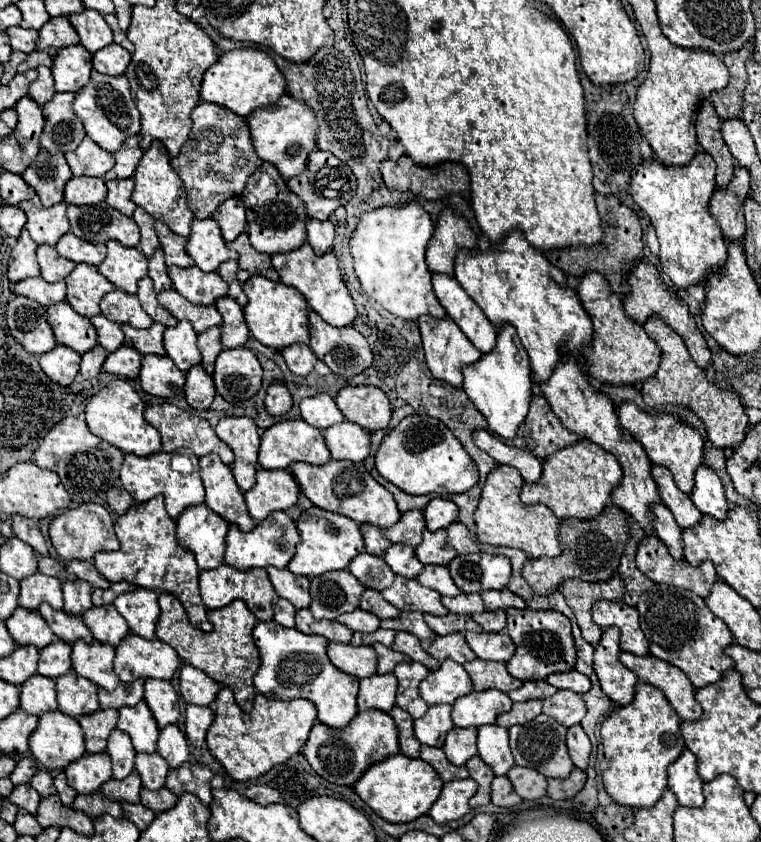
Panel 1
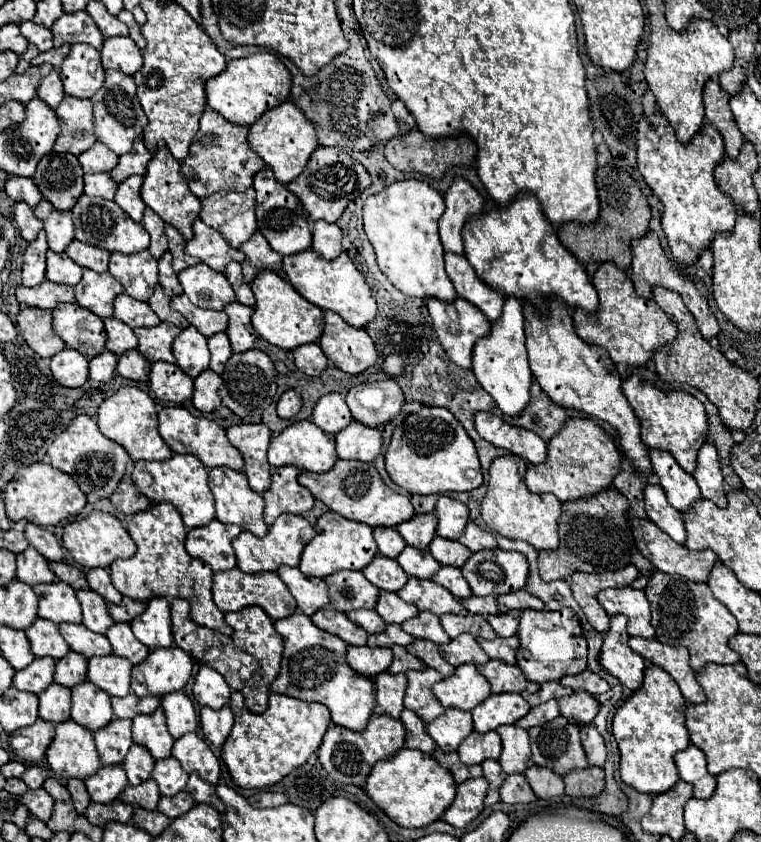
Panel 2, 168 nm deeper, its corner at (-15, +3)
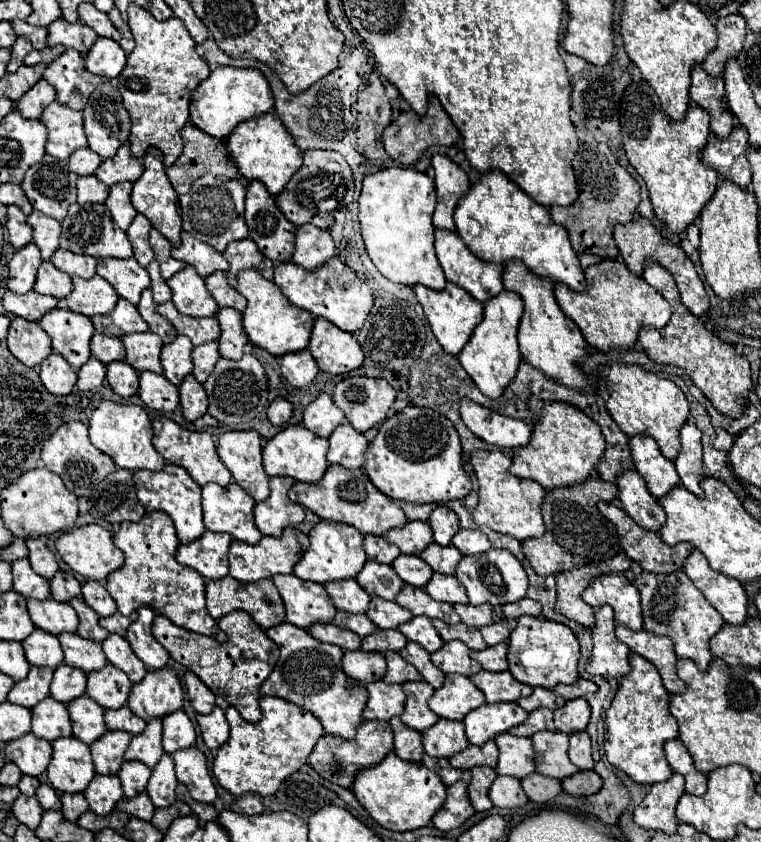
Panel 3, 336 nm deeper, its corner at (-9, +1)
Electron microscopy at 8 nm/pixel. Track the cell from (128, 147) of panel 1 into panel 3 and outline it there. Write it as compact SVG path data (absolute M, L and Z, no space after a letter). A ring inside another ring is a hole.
M125 143L123 147L119 147L117 155L111 157L111 159L105 159L97 171L95 171L95 177L99 181L103 181L105 185L115 185L119 181L137 181L141 177L141 171L143 171L143 165L139 159L133 159L131 151L129 151L129 145Z

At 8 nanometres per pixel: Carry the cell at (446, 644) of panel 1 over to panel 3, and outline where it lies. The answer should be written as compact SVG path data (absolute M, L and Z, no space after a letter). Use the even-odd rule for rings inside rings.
M449 641L439 651L431 653L431 661L443 673L459 673L471 677L473 673L481 671L481 665L469 657L469 647L461 641Z

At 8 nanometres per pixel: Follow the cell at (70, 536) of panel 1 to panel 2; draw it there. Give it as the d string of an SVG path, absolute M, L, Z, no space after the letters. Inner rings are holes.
M91 511L83 519L75 519L65 525L63 533L63 545L69 551L69 555L83 567L109 567L113 559L117 557L131 557L135 553L135 543L129 537L127 529L121 525L117 517L105 511Z

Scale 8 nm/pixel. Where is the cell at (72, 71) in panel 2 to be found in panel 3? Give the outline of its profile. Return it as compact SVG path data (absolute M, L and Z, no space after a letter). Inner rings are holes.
M65 49L63 55L59 55L53 63L47 65L43 71L43 79L49 81L55 87L57 103L71 107L71 109L83 109L89 95L97 89L97 85L105 83L105 77L97 77L85 69L85 61L79 51Z

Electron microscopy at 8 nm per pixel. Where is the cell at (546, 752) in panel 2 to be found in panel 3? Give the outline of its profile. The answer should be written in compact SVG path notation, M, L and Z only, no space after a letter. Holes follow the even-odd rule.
M541 731L531 737L535 745L535 765L541 775L565 779L579 771L577 765L573 765L567 757L567 743L569 737L561 731Z

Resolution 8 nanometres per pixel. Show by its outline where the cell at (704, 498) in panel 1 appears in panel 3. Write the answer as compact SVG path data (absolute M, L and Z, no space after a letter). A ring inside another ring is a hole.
M687 421L681 431L681 449L675 457L675 469L681 479L681 485L687 487L693 495L703 495L703 489L699 487L699 479L703 477L703 451L701 451L701 431Z

